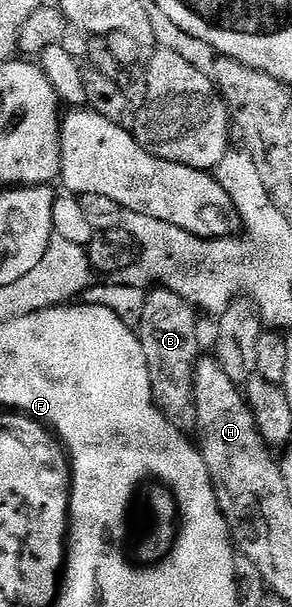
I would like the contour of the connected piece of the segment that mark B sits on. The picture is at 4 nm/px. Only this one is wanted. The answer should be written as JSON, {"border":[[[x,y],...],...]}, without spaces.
{"border":[[[153,288],[145,295],[139,327],[143,356],[147,356],[147,372],[151,376],[153,401],[174,426],[186,432],[192,431],[197,424],[193,373],[202,353],[201,342],[197,339],[197,317],[198,311],[183,300],[183,296],[173,290]]]}

